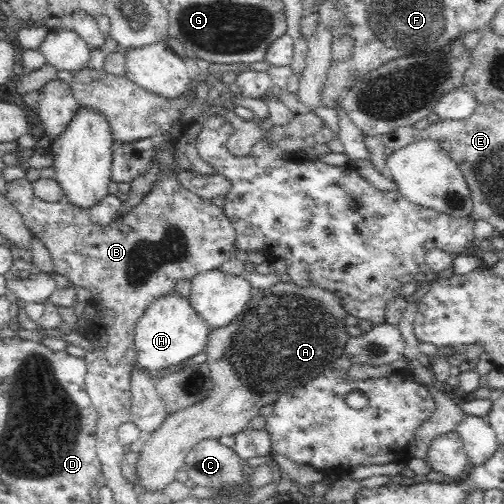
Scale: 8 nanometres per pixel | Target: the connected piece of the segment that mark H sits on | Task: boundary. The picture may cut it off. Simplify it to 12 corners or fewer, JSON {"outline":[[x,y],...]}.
{"outline":[[174,290],[138,320],[135,362],[170,368],[204,352],[208,324]]}

